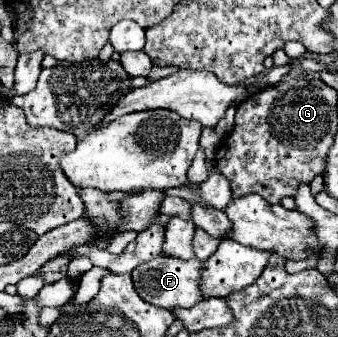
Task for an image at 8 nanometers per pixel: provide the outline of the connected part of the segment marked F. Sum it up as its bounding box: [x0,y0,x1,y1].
[133,255,203,309]

